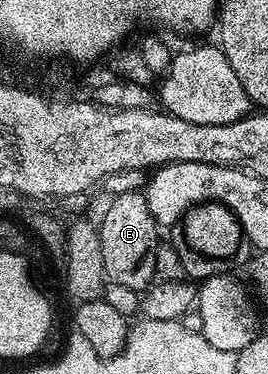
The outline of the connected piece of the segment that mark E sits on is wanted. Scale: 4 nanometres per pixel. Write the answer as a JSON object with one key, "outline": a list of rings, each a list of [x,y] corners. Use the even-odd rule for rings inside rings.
{"outline":[[[139,190],[114,195],[110,201],[112,202],[108,204],[107,211],[103,214],[103,219],[98,219],[97,222],[99,240],[101,242],[103,277],[107,282],[125,284],[125,288],[133,288],[142,292],[152,285],[153,279],[156,277],[155,250],[157,239],[155,240],[155,230],[157,231],[157,224],[149,212],[149,204],[145,200],[145,196]]]}

